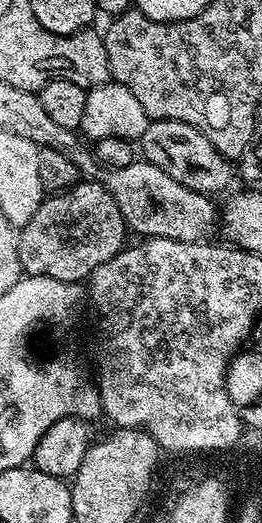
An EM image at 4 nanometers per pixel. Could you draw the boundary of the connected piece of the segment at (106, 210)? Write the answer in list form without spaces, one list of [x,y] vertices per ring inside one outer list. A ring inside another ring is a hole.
[[[82,179],[63,192],[46,195],[31,222],[20,229],[17,237],[19,262],[31,276],[59,278],[59,282],[88,281],[95,269],[103,266],[126,247],[127,229],[115,198],[96,180]]]

